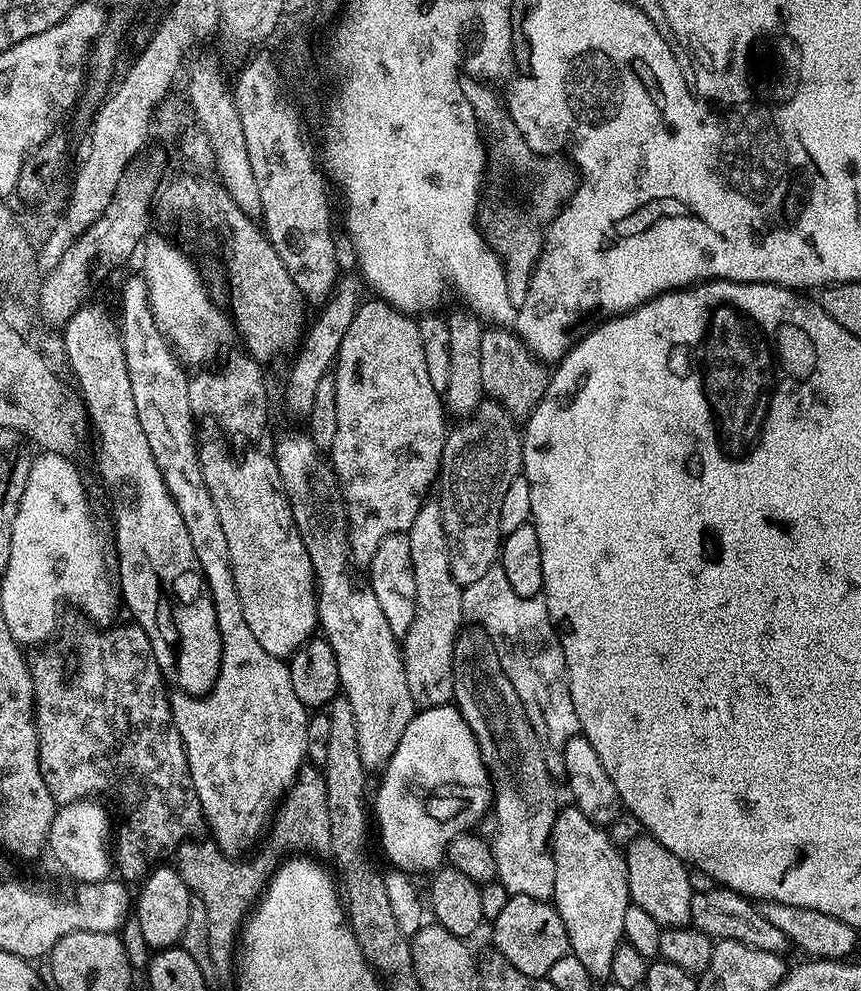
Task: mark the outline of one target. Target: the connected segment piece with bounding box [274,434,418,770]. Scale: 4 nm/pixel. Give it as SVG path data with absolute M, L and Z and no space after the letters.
M284 436L276 444L274 459L278 474L284 483L288 501L294 514L294 522L300 531L306 554L310 554L310 566L316 575L316 619L323 639L328 641L338 658L338 674L343 695L347 696L354 710L354 724L358 726L358 754L362 754L365 769L383 770L390 762L406 726L410 726L412 717L418 709L414 698L410 698L410 685L406 683L406 666L401 641L390 630L378 598L367 587L359 588L348 573L350 557L348 554L348 511L344 505L344 495L340 493L340 483L336 481L336 472L326 459L325 453L316 447L312 437Z

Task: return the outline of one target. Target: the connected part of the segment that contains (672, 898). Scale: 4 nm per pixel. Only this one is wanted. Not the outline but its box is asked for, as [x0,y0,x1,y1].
[623,834,694,928]

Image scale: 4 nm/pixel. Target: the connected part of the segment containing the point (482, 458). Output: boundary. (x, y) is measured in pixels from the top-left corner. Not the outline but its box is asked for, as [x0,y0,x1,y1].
[438,398,522,586]

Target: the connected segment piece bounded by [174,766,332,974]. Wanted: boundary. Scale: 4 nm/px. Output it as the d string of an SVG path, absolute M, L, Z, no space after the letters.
M319 767L301 768L296 781L285 792L284 799L274 813L270 825L271 836L269 844L261 843L247 858L227 856L211 838L189 838L174 853L174 867L186 882L188 891L202 902L202 906L206 906L206 918L210 926L210 954L217 973L233 971L241 927L248 919L254 901L263 893L268 877L278 867L276 856L284 858L289 854L328 854L332 851L330 806L326 806L326 778Z

